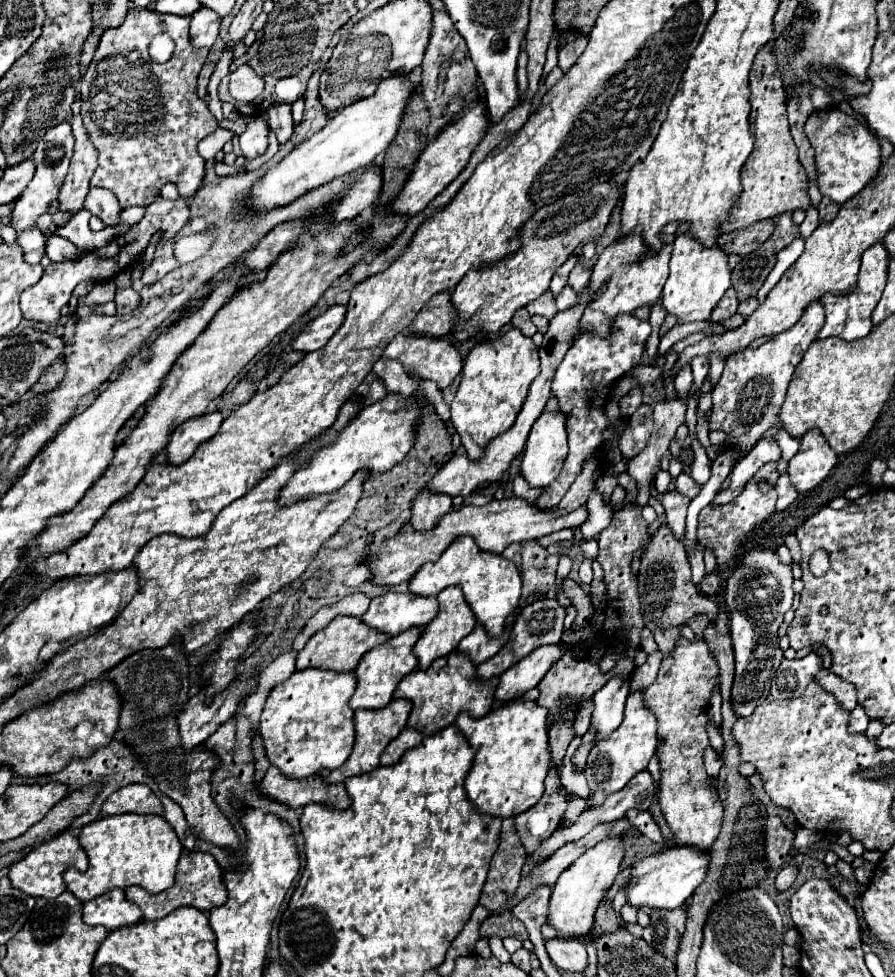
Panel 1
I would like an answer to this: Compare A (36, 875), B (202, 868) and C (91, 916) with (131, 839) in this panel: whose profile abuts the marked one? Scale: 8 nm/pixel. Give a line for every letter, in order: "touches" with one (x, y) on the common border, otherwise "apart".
A: touches (76, 868)
B: touches (165, 889)
C: touches (105, 893)

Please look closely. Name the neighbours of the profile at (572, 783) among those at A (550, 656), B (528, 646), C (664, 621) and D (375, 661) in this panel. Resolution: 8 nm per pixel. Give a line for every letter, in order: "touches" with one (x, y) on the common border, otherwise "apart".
A: apart
B: apart
C: apart
D: apart

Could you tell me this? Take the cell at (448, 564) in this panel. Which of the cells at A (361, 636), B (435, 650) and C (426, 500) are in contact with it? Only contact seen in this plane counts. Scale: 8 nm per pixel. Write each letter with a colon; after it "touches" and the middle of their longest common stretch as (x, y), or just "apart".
A: apart
B: touches (464, 597)
C: apart

